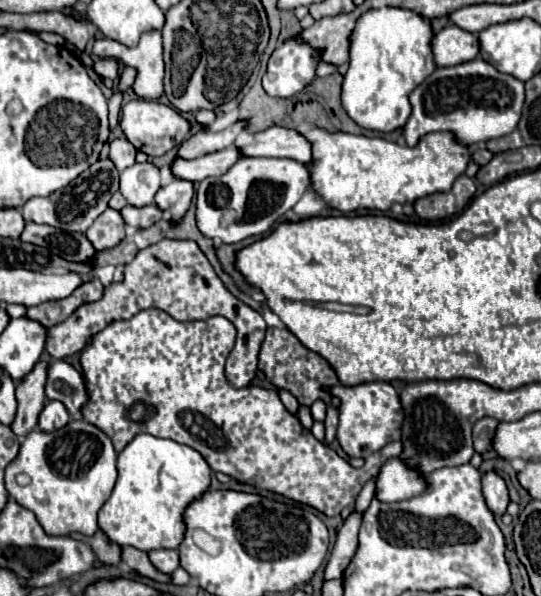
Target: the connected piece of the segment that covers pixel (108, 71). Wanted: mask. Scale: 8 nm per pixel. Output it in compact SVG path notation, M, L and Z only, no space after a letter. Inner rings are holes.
M114 58L96 60L96 62L94 62L94 70L96 70L96 74L98 74L98 76L114 80L114 78L118 76L118 60L114 60Z

